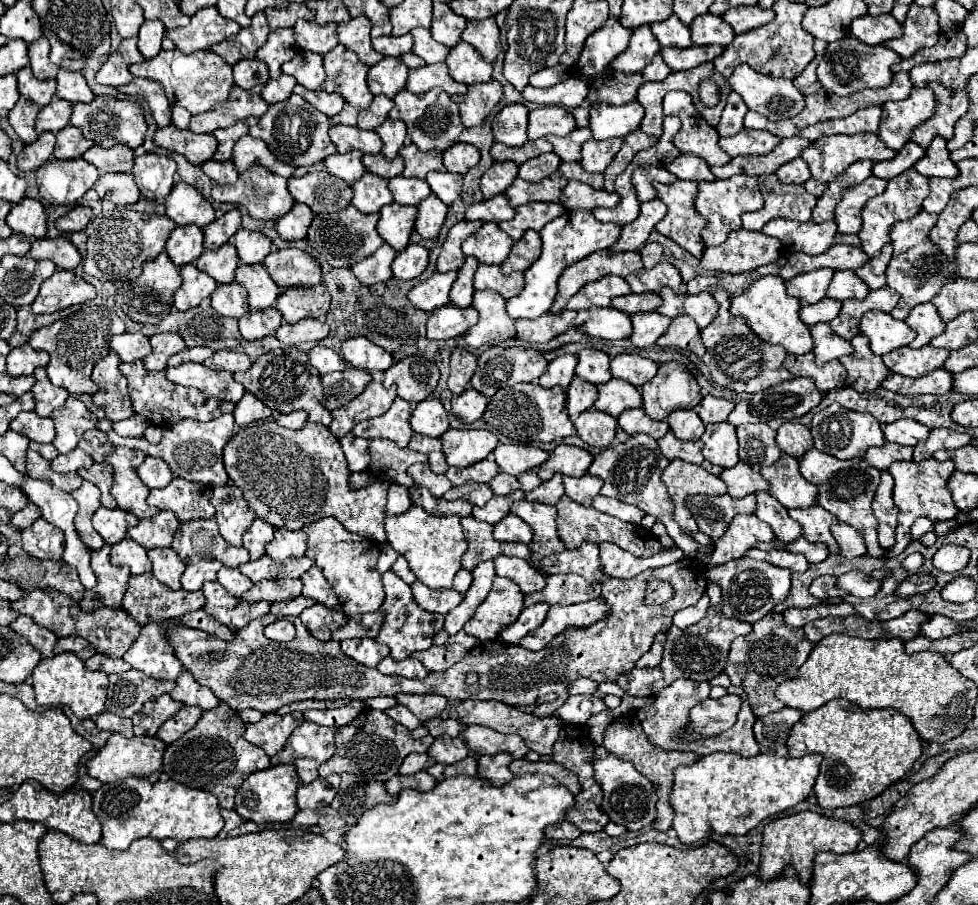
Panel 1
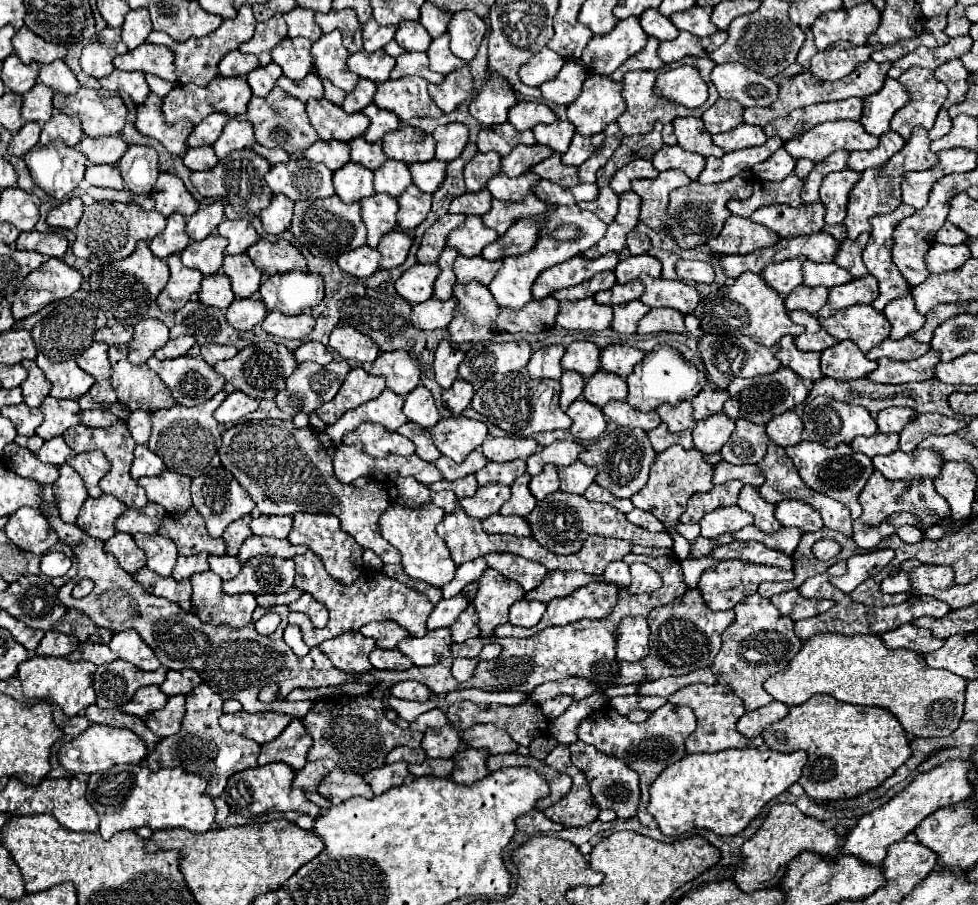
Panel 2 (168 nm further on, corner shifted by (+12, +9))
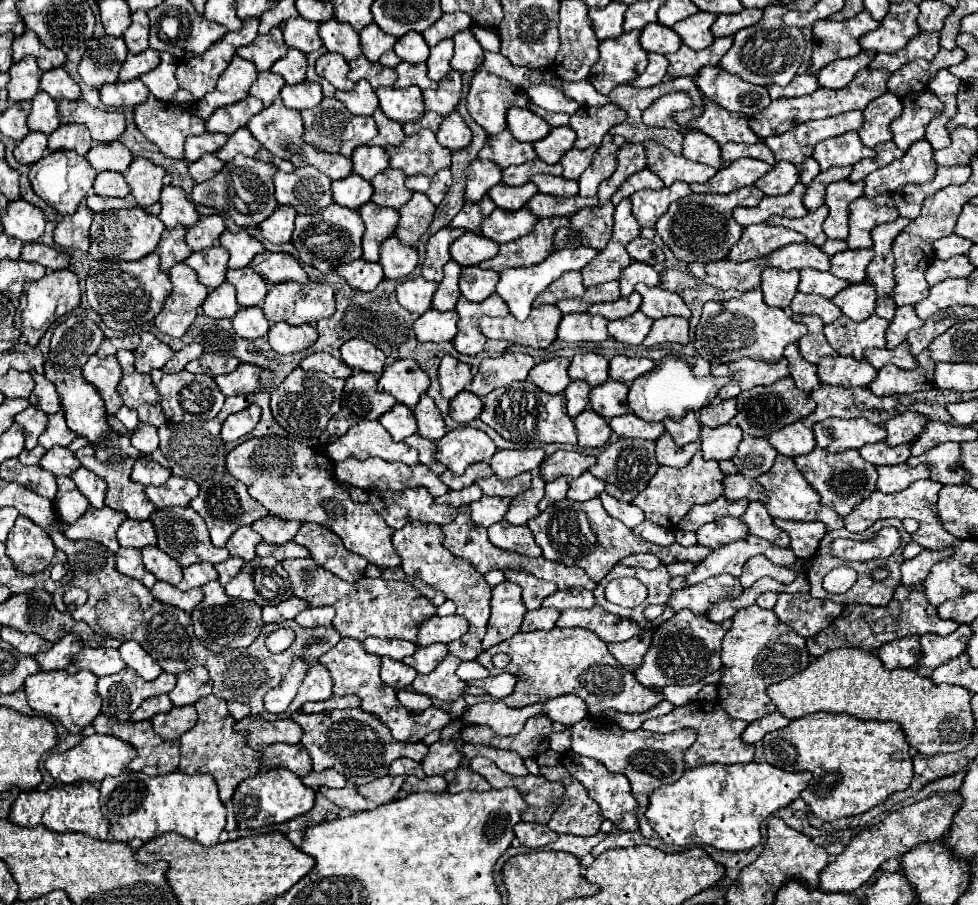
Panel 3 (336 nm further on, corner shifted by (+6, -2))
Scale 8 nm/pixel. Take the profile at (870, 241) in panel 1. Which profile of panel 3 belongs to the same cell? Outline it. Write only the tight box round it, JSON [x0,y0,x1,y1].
[849,194,899,248]

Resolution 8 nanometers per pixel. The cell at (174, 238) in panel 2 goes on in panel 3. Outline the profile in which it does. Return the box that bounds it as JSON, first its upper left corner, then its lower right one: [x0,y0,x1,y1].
[155,226,193,272]

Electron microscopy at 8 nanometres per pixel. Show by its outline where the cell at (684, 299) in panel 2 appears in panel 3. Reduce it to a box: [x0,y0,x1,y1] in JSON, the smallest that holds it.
[635,284,691,320]

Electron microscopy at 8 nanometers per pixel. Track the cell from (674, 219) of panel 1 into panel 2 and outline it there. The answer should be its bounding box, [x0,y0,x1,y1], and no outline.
[631,169,691,231]

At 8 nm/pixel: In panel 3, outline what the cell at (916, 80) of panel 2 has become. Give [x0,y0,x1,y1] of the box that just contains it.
[889,88,943,152]

